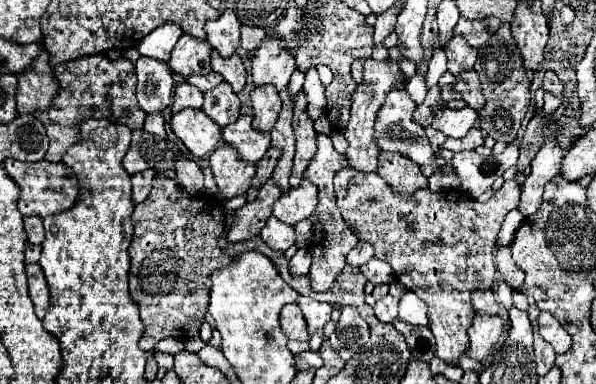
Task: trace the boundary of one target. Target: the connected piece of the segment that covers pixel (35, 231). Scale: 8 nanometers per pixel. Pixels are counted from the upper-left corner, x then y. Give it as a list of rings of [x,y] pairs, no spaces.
[[[23,217],[23,227],[27,233],[27,241],[33,245],[41,245],[45,239],[45,231],[43,231],[43,221],[41,217]]]

